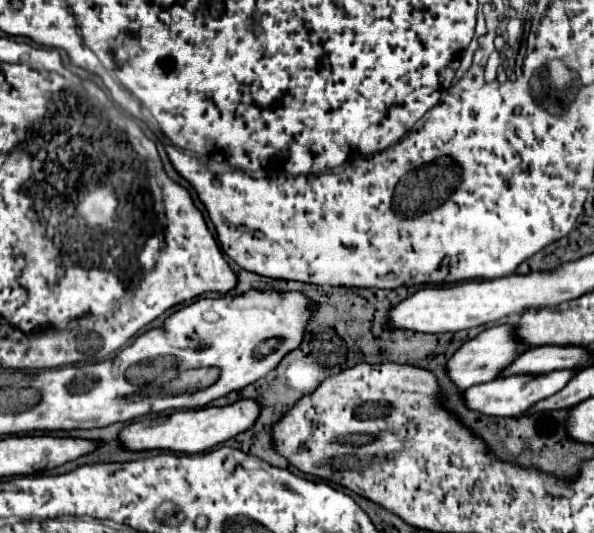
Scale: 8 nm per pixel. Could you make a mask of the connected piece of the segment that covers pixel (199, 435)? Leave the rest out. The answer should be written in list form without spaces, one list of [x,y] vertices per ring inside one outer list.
[[[238,399],[232,405],[224,407],[202,407],[192,411],[176,411],[168,417],[144,417],[136,423],[130,423],[120,433],[120,441],[130,451],[144,451],[144,449],[170,449],[170,451],[182,451],[182,453],[200,453],[206,449],[212,449],[256,423],[260,415],[262,405],[256,399]]]

